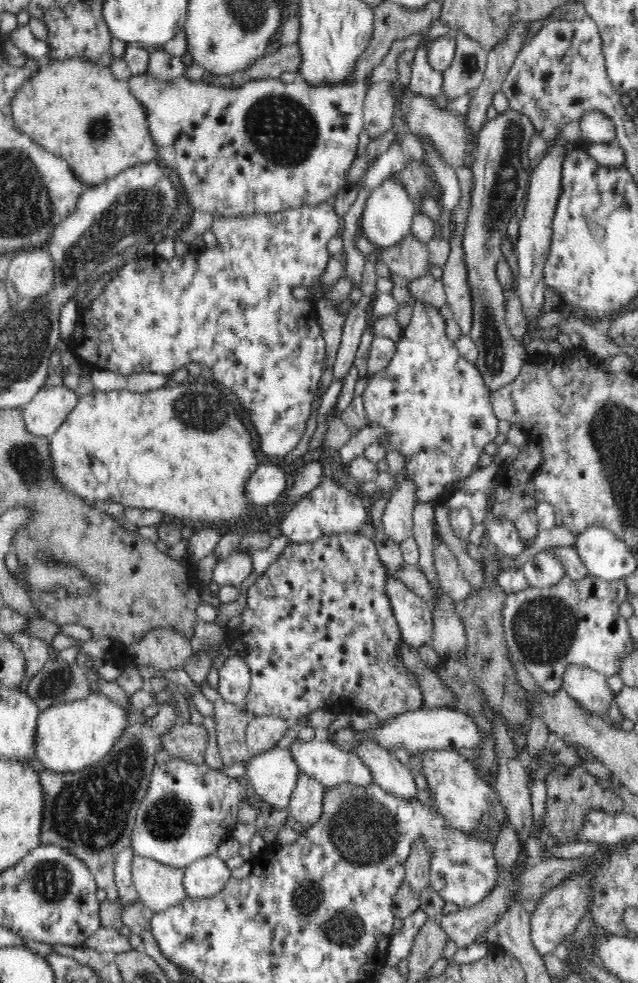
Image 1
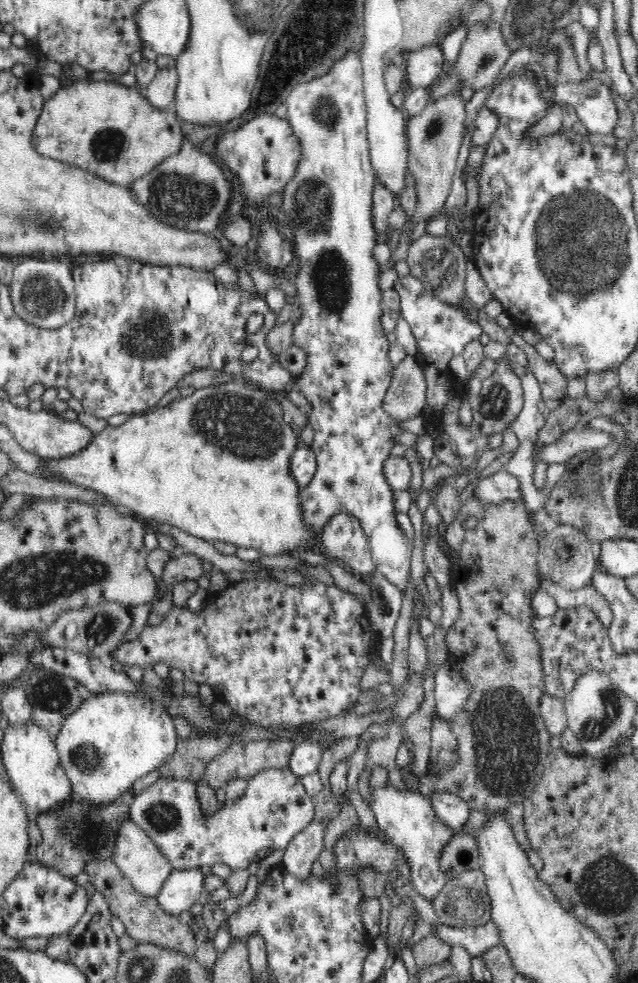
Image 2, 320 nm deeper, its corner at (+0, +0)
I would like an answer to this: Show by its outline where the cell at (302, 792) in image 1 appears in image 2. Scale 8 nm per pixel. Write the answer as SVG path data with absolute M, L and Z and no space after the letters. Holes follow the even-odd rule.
M323 818L313 819L288 842L282 862L292 876L300 880L310 878L312 864L322 852L324 833L328 832L329 825Z

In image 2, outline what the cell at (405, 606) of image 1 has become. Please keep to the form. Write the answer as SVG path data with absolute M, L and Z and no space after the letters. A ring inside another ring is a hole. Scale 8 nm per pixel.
M336 515L324 528L321 549L354 575L367 578L376 568L360 522Z

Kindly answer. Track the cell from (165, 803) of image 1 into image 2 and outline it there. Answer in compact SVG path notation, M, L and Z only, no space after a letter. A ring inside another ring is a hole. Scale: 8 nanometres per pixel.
M288 765L275 769L262 769L254 773L248 780L244 796L240 800L228 800L224 808L220 808L213 815L204 815L198 799L196 786L193 781L183 777L160 777L156 782L145 788L133 798L131 804L131 819L152 839L152 842L161 850L161 853L176 869L193 869L213 864L226 864L231 870L246 870L250 862L259 862L258 854L262 848L272 851L284 850L288 842L296 833L302 832L314 819L314 804L310 795L306 793L302 777L294 775Z

